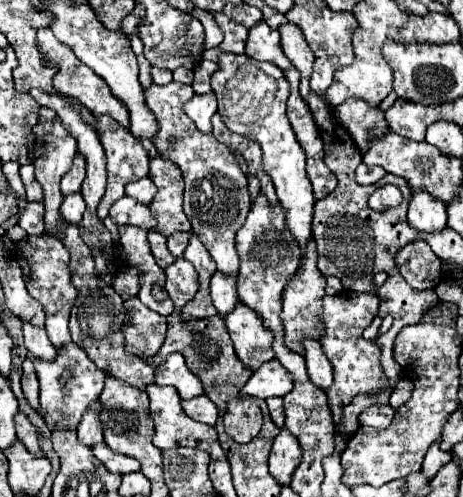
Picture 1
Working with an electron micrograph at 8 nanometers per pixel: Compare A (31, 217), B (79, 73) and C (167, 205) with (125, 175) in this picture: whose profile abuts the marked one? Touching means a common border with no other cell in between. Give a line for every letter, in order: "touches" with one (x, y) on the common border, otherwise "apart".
A: apart
B: touches (113, 120)
C: touches (149, 166)

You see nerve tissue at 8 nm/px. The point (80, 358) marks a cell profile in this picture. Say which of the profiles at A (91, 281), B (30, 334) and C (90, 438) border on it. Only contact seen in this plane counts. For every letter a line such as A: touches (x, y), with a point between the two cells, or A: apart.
A: touches (89, 357)
B: touches (45, 359)
C: touches (85, 412)

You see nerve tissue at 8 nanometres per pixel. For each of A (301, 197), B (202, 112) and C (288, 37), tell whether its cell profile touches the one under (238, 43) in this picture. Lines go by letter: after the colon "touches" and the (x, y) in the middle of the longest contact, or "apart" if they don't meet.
A: touches (229, 51)
B: apart
C: apart

